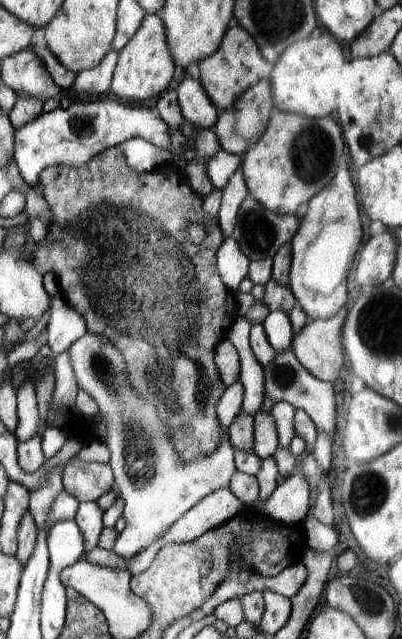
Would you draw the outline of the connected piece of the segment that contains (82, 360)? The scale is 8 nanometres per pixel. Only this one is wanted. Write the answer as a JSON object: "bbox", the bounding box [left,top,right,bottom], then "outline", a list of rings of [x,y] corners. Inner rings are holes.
{"bbox":[68,333,244,559],"outline":[[[91,333],[84,334],[77,339],[68,350],[78,386],[84,388],[99,407],[101,423],[105,423],[107,434],[105,444],[110,452],[110,467],[114,474],[114,488],[123,498],[123,518],[126,520],[125,528],[118,533],[113,550],[117,556],[130,559],[151,543],[158,540],[166,530],[183,516],[197,502],[217,489],[230,488],[232,474],[236,471],[234,463],[234,448],[229,440],[228,428],[232,420],[242,411],[244,388],[240,381],[226,387],[217,407],[218,421],[224,428],[218,449],[208,455],[195,459],[190,463],[183,463],[175,452],[168,429],[160,421],[156,408],[151,403],[145,403],[129,382],[125,370],[125,359],[122,352],[111,342]]]}

